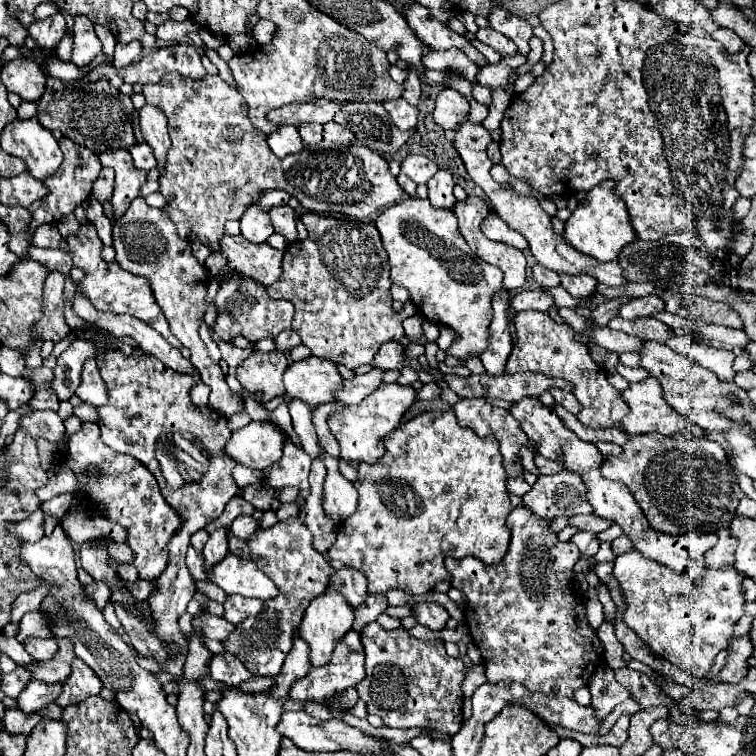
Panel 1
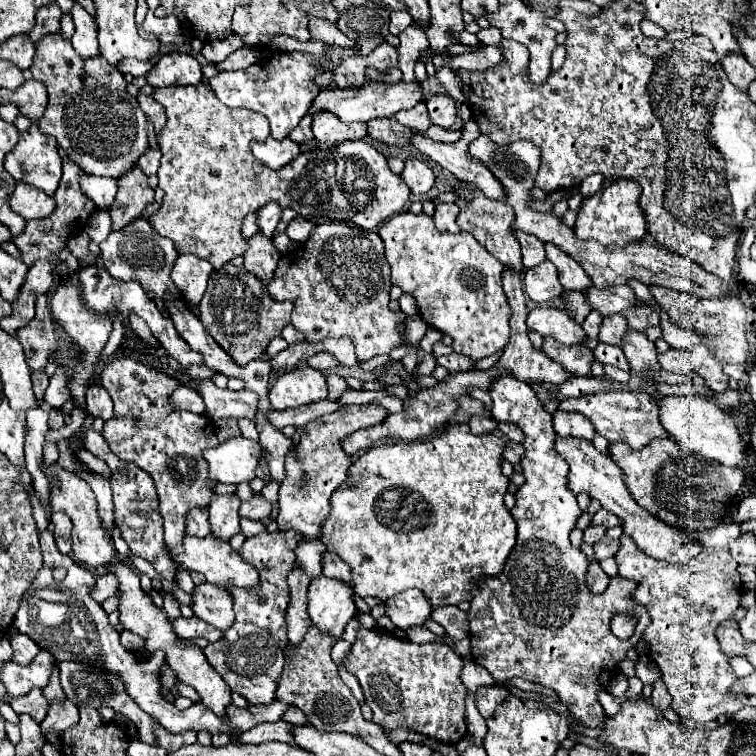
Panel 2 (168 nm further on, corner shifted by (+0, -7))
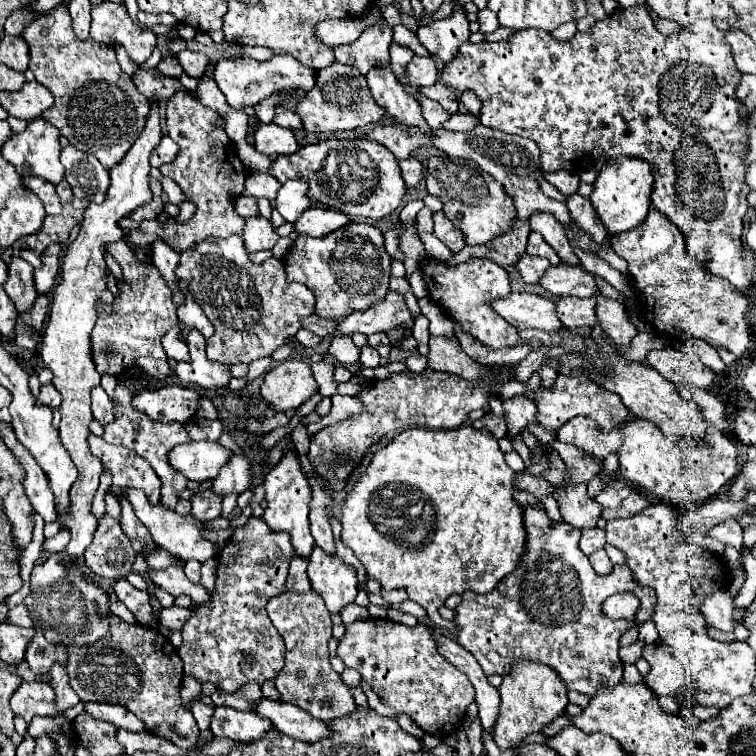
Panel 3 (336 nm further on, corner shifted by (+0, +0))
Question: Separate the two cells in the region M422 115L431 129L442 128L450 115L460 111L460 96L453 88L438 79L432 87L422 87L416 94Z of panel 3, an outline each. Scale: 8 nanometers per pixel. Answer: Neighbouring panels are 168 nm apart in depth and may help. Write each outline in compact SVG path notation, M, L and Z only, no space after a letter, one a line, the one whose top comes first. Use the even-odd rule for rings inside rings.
M440 79L432 87L422 87L421 92L425 97L441 104L441 107L450 115L455 115L460 111L461 104L458 92L445 85Z
M418 92L416 94L417 102L419 102L420 109L422 110L422 115L431 129L442 128L442 126L449 120L450 113L447 113L441 104L436 101L432 101L428 97L422 94L422 92Z

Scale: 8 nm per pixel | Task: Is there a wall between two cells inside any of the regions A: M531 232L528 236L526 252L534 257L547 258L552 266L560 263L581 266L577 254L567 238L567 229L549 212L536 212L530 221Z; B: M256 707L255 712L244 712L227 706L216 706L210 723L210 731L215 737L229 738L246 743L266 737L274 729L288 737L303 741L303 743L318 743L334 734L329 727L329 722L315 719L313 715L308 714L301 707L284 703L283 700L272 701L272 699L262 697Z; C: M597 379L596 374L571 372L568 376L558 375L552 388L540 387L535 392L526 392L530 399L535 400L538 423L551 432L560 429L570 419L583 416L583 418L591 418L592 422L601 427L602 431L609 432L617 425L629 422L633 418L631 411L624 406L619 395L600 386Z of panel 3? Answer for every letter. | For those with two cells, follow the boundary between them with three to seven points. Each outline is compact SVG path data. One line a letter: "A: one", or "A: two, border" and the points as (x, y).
A: two, border (531, 230), (542, 236), (543, 240), (560, 258), (560, 262)
B: two, border (255, 711), (266, 718), (275, 728)
C: one

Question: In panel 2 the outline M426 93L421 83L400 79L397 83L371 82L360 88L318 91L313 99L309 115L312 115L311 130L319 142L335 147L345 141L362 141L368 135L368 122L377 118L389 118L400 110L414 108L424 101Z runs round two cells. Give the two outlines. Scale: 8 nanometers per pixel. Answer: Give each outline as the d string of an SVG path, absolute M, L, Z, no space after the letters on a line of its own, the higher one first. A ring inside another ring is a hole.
M415 78L412 81L400 79L397 83L371 82L360 88L335 89L318 91L318 95L313 99L309 115L318 110L327 110L338 115L340 121L345 123L365 122L377 118L389 118L398 114L400 110L414 108L416 104L424 101L426 93L421 83Z
M318 110L312 114L311 130L319 142L335 147L345 141L362 141L368 135L368 123L345 123L334 112Z

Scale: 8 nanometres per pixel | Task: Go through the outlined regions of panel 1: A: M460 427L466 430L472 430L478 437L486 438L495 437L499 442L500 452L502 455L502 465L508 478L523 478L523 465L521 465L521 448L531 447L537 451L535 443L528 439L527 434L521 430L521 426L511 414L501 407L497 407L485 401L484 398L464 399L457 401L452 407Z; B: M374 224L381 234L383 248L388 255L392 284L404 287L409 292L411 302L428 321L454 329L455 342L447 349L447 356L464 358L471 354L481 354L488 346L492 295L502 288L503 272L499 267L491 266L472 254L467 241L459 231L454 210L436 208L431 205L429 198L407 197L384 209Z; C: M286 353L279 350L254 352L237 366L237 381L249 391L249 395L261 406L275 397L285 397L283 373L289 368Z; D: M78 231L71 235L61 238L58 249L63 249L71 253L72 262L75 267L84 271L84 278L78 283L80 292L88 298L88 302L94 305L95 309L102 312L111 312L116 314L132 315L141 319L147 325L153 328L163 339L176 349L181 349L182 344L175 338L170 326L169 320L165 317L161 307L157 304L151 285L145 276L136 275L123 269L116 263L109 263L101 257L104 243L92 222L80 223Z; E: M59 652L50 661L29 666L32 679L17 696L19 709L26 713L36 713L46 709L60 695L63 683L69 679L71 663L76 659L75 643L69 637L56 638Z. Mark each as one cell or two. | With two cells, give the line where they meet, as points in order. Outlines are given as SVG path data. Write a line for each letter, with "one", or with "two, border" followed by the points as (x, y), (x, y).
A: one
B: one
C: one
D: one
E: two, border (32, 678), (36, 677), (49, 683), (59, 681), (62, 684)

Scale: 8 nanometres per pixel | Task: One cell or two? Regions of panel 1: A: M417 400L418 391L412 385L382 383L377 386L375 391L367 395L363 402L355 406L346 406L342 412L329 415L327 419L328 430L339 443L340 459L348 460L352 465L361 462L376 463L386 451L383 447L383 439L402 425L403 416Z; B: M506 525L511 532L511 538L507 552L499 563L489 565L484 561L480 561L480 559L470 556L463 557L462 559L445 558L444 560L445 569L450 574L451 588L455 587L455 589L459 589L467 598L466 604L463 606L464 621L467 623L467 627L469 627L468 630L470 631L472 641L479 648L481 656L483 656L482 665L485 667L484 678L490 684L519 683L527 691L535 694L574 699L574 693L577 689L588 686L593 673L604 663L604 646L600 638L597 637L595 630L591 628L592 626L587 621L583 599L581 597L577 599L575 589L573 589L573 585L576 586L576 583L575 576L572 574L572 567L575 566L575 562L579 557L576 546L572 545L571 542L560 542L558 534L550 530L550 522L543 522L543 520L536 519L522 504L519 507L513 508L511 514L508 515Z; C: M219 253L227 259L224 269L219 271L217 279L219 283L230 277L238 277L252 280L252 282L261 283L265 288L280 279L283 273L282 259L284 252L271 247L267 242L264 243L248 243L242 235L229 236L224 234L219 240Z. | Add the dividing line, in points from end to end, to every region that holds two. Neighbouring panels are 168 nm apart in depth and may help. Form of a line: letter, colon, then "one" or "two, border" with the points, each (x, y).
A: one
B: one
C: one

